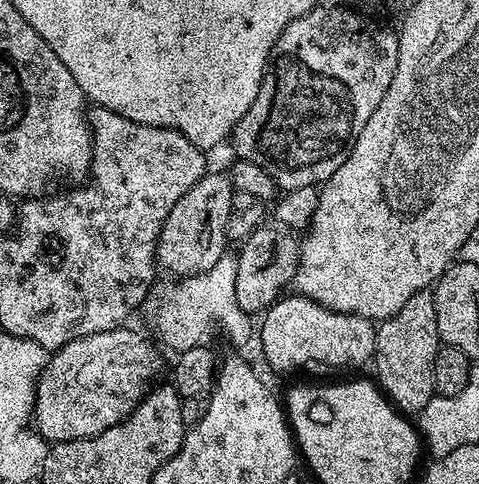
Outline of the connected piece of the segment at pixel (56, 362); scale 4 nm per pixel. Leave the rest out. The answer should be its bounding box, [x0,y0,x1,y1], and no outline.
[34,326,160,444]

